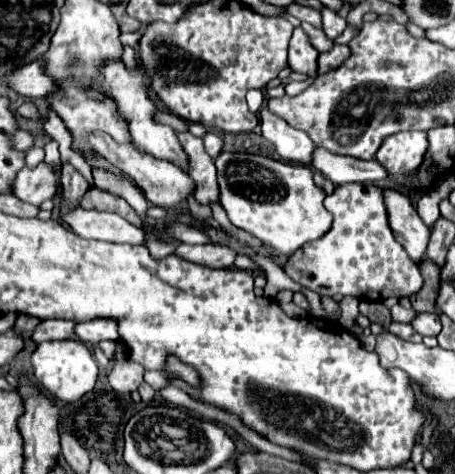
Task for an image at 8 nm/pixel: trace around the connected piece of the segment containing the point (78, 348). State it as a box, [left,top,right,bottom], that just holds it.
[32,339,98,401]

